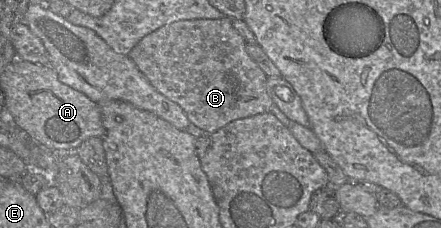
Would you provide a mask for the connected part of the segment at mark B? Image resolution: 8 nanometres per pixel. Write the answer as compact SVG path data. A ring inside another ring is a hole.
M223 17L221 19L179 20L172 22L171 24L164 25L143 37L127 55L135 62L139 70L146 76L155 89L178 103L186 113L189 121L203 129L206 133L212 134L236 119L270 112L273 106L276 106L267 91L266 74L247 53L246 41L234 28L232 19L228 17Z

